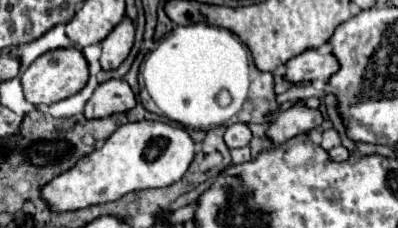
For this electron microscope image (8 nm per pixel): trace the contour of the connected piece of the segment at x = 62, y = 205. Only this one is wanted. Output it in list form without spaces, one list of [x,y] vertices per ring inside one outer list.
[[[134,121],[120,125],[100,149],[92,151],[88,157],[80,159],[74,169],[54,177],[48,185],[42,187],[42,197],[48,201],[50,207],[56,207],[56,211],[72,211],[72,207],[90,207],[92,203],[108,203],[112,199],[120,199],[126,193],[140,191],[140,189],[156,189],[156,187],[168,187],[174,185],[184,177],[188,171],[196,143],[182,127],[172,127],[162,121]]]

